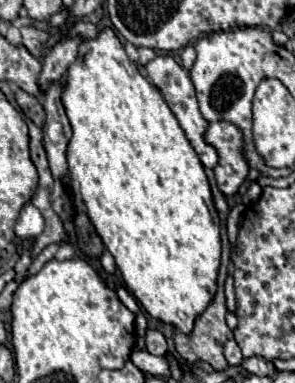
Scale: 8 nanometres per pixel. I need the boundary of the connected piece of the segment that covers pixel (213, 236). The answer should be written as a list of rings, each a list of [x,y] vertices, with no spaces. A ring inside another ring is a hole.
[[[110,28],[102,30],[96,40],[88,40],[88,42],[84,42],[80,46],[80,56],[76,58],[76,62],[66,72],[64,92],[62,92],[62,104],[66,108],[66,116],[68,116],[70,126],[72,126],[72,138],[68,142],[68,152],[66,152],[68,170],[70,170],[70,182],[76,188],[76,192],[80,188],[80,196],[82,196],[82,200],[86,204],[86,214],[88,214],[90,222],[94,222],[94,228],[96,228],[98,236],[102,238],[104,246],[114,256],[116,268],[120,270],[126,288],[130,288],[130,292],[134,294],[134,298],[144,306],[144,310],[152,318],[158,318],[158,320],[162,320],[166,324],[176,326],[184,334],[190,334],[190,330],[194,328],[194,318],[198,318],[198,314],[202,314],[202,310],[206,310],[206,306],[210,306],[210,298],[214,298],[214,290],[218,288],[216,278],[218,278],[220,250],[222,250],[220,228],[218,228],[220,218],[218,218],[218,212],[216,212],[216,206],[214,206],[214,200],[212,200],[208,176],[204,172],[204,166],[202,166],[198,154],[194,152],[190,140],[186,138],[184,130],[180,128],[176,116],[170,112],[170,108],[164,102],[164,98],[158,92],[158,88],[154,88],[138,72],[136,64],[126,56],[126,52],[124,52],[122,44],[120,44],[118,36]]]

